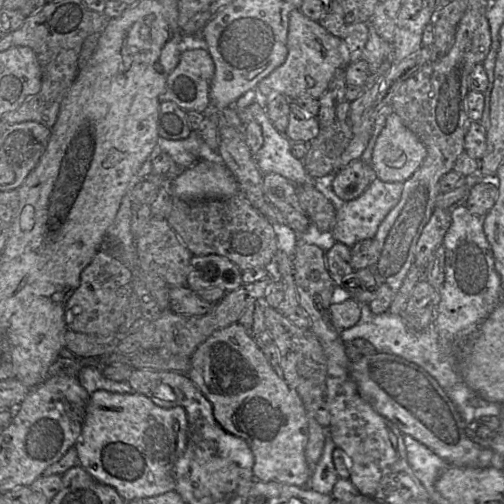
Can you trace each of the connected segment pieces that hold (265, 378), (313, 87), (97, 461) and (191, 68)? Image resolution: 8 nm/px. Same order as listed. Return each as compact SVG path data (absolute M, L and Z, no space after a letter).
M239 323L215 331L191 356L187 374L211 402L217 423L230 434L243 439L254 455L256 481L308 486L312 471L306 459L309 438L308 413L300 396L269 363L254 337Z
M300 9L289 14L287 50L284 63L259 82L257 92L260 97L279 93L290 101L307 96L318 100L328 89L337 70L350 64L345 42L305 16Z
M95 391L89 399L82 434L75 444L82 466L97 481L114 488L126 501L154 497L175 490L173 469L188 443L188 417L181 406L163 408L139 394Z
M207 48L184 50L178 65L167 77L166 90L160 96L160 102L171 101L187 112L204 113L211 104L210 85L214 74L215 64Z

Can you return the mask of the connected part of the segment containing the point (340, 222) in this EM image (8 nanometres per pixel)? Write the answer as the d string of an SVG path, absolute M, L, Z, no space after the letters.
M376 178L358 198L336 206L336 222L331 231L331 239L348 247L372 239L383 219L398 204L402 190L401 182L383 182Z

